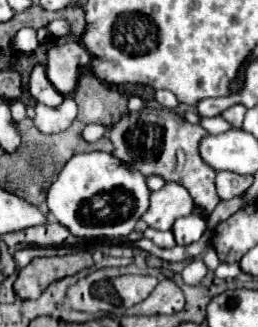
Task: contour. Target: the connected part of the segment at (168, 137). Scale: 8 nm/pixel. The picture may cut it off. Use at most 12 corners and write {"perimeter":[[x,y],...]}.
{"perimeter":[[140,109],[82,139],[144,177],[188,189],[214,211],[216,171],[200,153],[208,133],[172,109]]}

